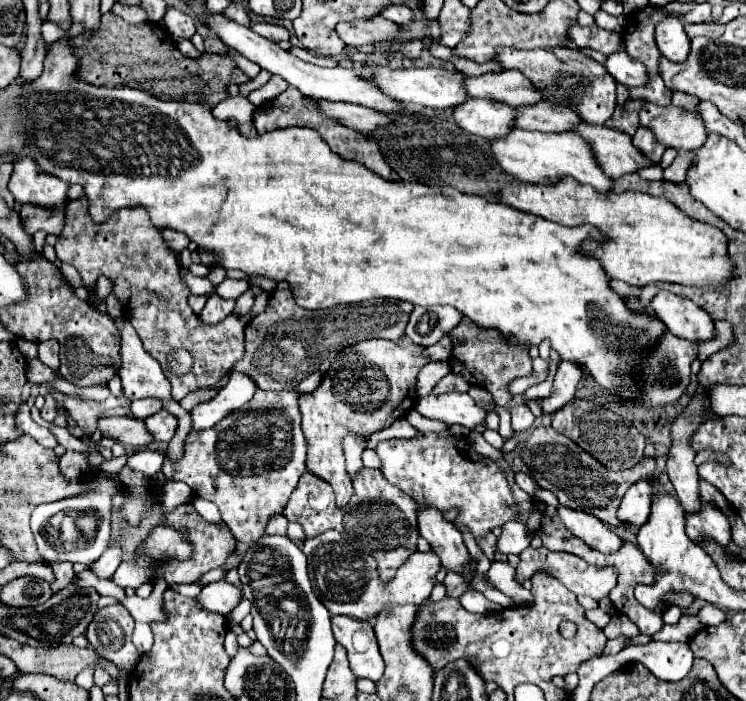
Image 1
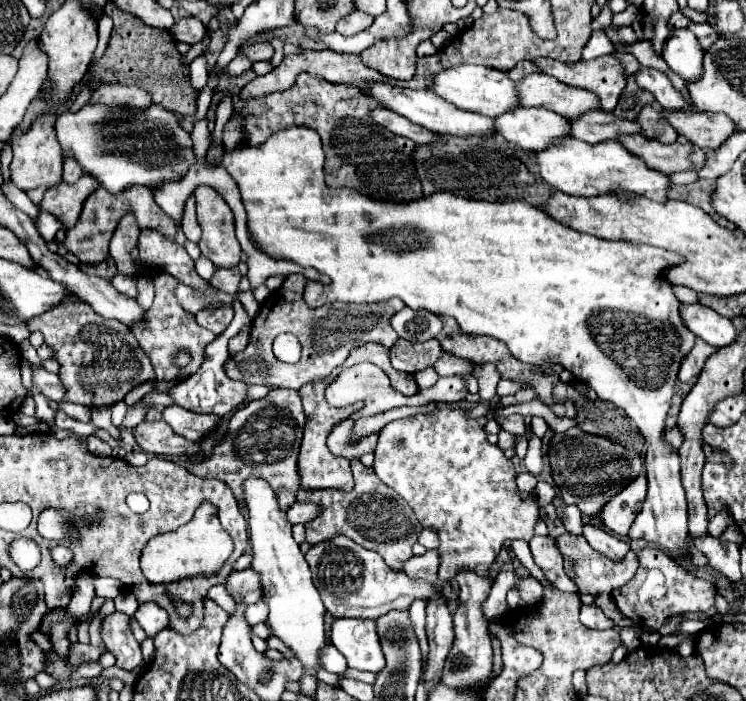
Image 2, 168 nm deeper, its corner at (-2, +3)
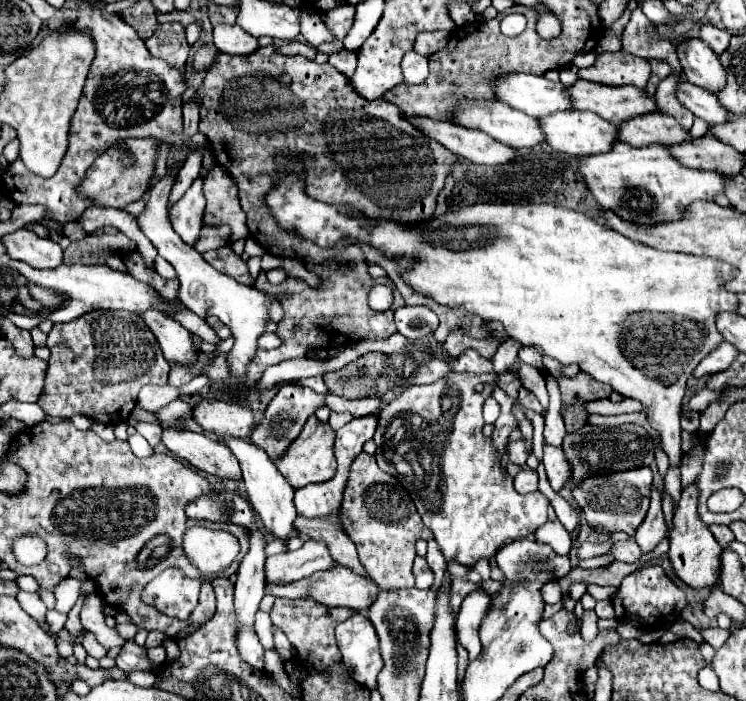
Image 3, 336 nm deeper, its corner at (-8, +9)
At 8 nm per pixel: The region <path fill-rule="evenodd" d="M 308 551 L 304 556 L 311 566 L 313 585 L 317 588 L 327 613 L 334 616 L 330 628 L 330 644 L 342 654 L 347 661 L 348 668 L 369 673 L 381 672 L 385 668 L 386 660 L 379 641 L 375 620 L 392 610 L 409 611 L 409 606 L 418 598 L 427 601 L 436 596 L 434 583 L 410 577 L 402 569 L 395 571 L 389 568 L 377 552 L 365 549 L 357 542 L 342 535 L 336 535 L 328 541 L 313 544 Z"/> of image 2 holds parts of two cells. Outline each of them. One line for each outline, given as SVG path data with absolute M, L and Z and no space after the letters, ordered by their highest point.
M336 535L328 541L313 544L308 551L304 556L311 566L313 585L317 588L327 613L333 615L334 618L358 618L375 621L392 610L409 611L409 606L418 598L427 601L436 596L434 583L410 577L402 569L395 571L389 568L377 552L365 549L345 536Z
M334 618L329 641L345 658L348 668L369 673L385 668L376 622L371 619Z

